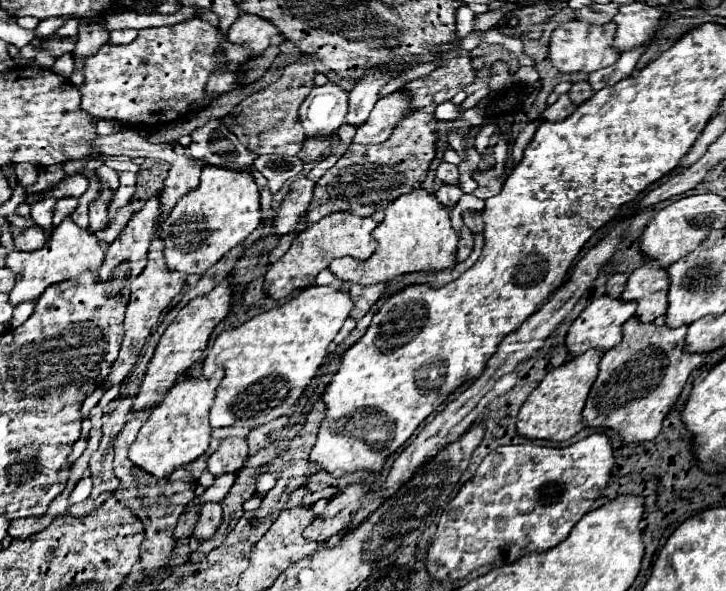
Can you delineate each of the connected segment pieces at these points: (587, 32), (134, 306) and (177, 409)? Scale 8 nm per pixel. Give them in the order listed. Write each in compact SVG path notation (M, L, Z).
M566 21L552 31L550 45L548 45L548 59L550 63L562 73L592 73L602 67L610 67L616 63L618 53L612 49L612 39L616 33L616 23L606 25L590 25L584 21Z
M156 233L152 245L150 245L150 251L148 251L148 265L146 269L140 273L140 277L136 277L130 285L132 289L132 295L130 295L130 303L128 303L128 309L126 309L126 317L124 317L124 337L122 337L122 343L120 343L120 353L118 353L118 359L114 361L110 373L108 373L108 381L104 381L102 387L112 387L112 385L118 385L132 369L132 365L138 361L140 353L142 353L142 347L146 345L146 339L148 335L154 331L156 323L158 323L158 315L170 305L170 301L182 291L184 287L184 281L186 281L186 275L184 273L170 273L168 267L164 265L164 255L162 255L162 249L164 249L164 243L160 241L160 235Z
M218 369L210 379L186 377L182 381L176 381L176 385L166 393L160 405L152 409L148 421L140 427L136 441L128 449L130 461L146 473L166 477L176 467L188 465L190 461L200 457L210 443L212 427L208 425L208 411L214 401L214 389L218 387L222 375L224 371Z

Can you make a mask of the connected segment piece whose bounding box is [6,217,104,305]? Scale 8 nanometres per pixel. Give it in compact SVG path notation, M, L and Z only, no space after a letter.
M66 217L58 227L52 229L44 247L36 249L36 253L20 253L20 249L16 249L14 243L6 245L6 265L16 275L16 285L10 291L10 301L12 305L18 305L22 301L36 301L46 287L64 279L78 277L86 269L94 271L100 267L102 259L104 259L104 249L98 243L98 237L92 231L78 227L72 221L72 217Z

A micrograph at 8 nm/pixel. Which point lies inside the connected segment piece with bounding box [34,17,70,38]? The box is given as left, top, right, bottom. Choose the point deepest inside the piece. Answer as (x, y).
(47, 27)

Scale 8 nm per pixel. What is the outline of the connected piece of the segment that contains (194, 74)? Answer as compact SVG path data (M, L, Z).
M200 17L188 19L176 25L164 25L164 27L150 27L150 29L140 29L138 37L128 43L128 45L112 45L106 43L102 49L86 59L86 69L84 69L84 85L80 89L82 93L82 109L90 113L96 119L116 119L122 125L130 127L142 127L142 125L154 125L160 121L174 121L184 115L188 115L194 107L194 101L204 101L204 87L208 81L208 75L216 67L216 57L214 53L218 49L224 49L230 65L234 71L238 69L240 63L250 59L250 51L242 49L240 45L232 45L226 41L216 27L210 23L202 21Z

